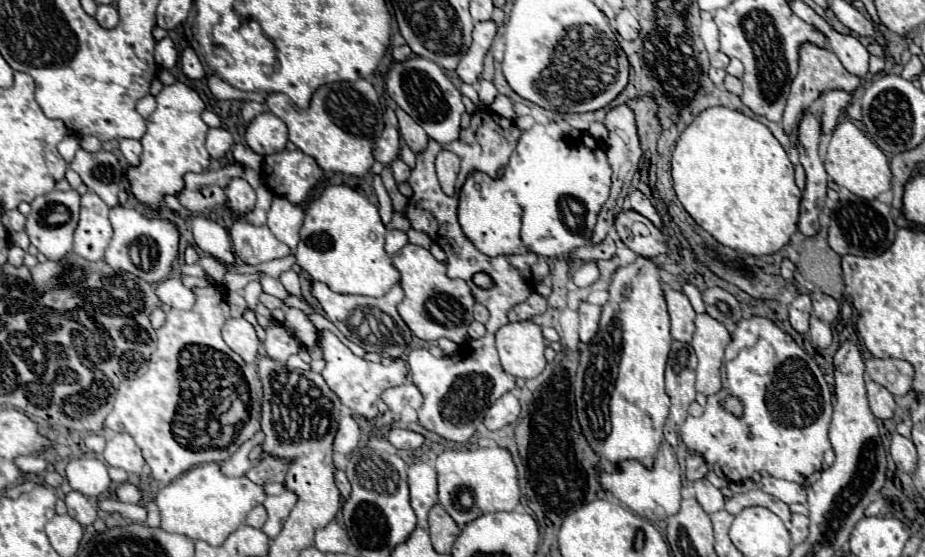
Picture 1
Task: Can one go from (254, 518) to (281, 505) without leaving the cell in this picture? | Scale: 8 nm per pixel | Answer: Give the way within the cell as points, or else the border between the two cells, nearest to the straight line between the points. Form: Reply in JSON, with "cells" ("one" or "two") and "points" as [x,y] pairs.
{"cells":"two","points":[[261,530],[263,528],[263,525],[265,524],[265,521],[267,520],[267,512],[266,509],[262,506],[262,504]]}

